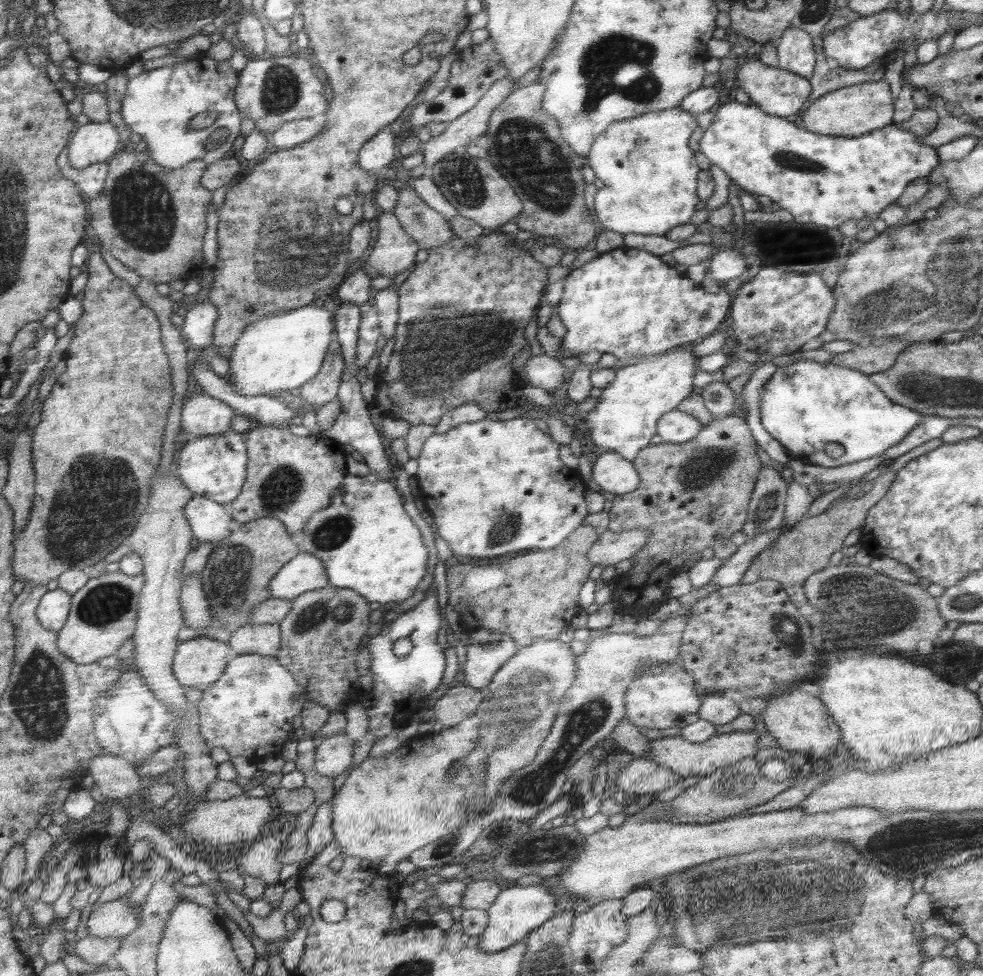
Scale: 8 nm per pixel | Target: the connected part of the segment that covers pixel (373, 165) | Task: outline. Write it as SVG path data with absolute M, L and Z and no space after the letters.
M388 126L382 132L376 133L361 151L360 167L364 170L377 172L394 159L396 150L396 134Z

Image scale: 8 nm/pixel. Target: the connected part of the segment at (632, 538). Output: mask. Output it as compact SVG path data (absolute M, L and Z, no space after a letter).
M645 528L615 533L604 530L588 554L588 559L607 567L630 559L648 542L651 532Z

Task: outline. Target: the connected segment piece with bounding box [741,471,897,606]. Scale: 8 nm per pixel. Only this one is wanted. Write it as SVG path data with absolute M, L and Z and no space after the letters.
M889 471L876 477L873 481L874 487L872 490L865 493L860 499L848 500L848 498L844 498L842 502L838 502L830 510L813 517L807 516L794 524L794 527L790 528L788 532L781 534L771 548L756 556L754 562L744 574L741 583L750 584L760 579L774 579L780 582L783 589L787 591L787 595L795 601L796 606L806 604L807 598L803 589L806 579L830 564L831 554L841 548L846 536L854 528L861 528L869 508L873 507L888 493L896 473L896 471Z

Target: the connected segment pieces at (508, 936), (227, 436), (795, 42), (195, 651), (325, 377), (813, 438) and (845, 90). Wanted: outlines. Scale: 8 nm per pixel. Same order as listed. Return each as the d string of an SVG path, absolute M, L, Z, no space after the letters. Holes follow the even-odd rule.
M515 883L508 885L487 911L488 923L479 935L479 949L487 953L498 953L526 939L534 929L538 929L546 920L551 920L557 901L548 887L521 886Z
M234 430L217 435L186 437L175 456L175 470L180 479L196 495L218 504L234 501L242 491L247 473L247 448L245 435Z
M790 26L778 40L779 67L794 74L810 77L816 66L816 52L812 35L795 26Z
M198 637L180 641L175 656L175 675L182 686L209 688L227 668L228 652L231 647L216 639Z
M336 336L331 342L330 351L326 355L323 367L312 381L300 387L300 397L309 407L321 406L330 402L339 393L343 384L346 362L342 347Z
M804 358L786 368L777 369L768 383L764 385L760 400L762 428L788 449L789 458L826 468L879 457L891 446L903 441L912 429L922 423L922 415L912 411L910 407L892 402L878 386L870 381L868 375L861 374L859 370L835 366L832 363L819 364ZM830 442L842 444L844 454L838 458L828 456L824 448Z
M885 79L868 81L852 86L846 86L821 95L810 103L808 110L801 114L804 128L815 131L816 134L832 135L837 137L855 137L870 133L876 128L893 124L891 84Z

